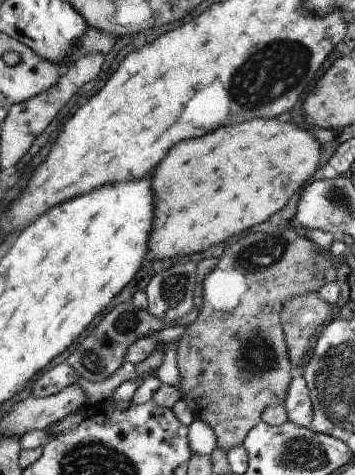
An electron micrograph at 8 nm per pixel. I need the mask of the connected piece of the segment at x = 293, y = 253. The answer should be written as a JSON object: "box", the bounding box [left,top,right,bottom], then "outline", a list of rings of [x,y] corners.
{"box":[177,225,336,453],"outline":[[[291,225],[245,235],[223,253],[221,261],[205,276],[203,308],[177,343],[177,367],[182,377],[184,397],[194,419],[205,420],[214,429],[217,446],[225,453],[230,447],[245,442],[250,431],[262,421],[262,411],[284,403],[293,377],[281,313],[291,298],[318,292],[323,285],[336,281],[333,262],[328,251],[313,245],[301,230]]]}

